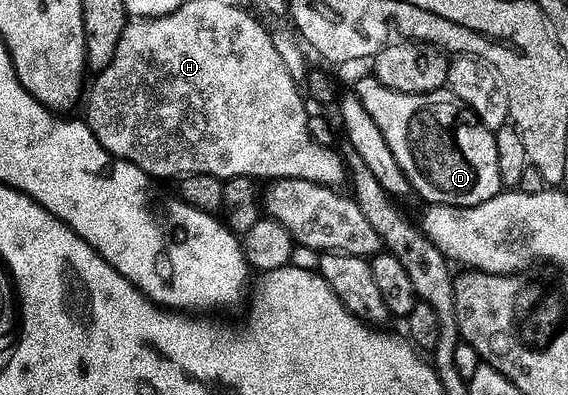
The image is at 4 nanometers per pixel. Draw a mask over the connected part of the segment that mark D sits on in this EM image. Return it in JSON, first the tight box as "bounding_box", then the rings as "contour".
{"bounding_box":[355,79,503,207],"contour":[[[358,79],[355,95],[361,100],[383,132],[387,146],[410,180],[414,193],[427,200],[430,205],[445,204],[448,207],[477,207],[489,202],[503,191],[499,168],[493,168],[493,145],[496,144],[495,132],[488,129],[484,122],[475,117],[475,152],[465,152],[467,158],[449,158],[443,164],[443,108],[445,90],[412,96],[387,90],[376,80]]]}

